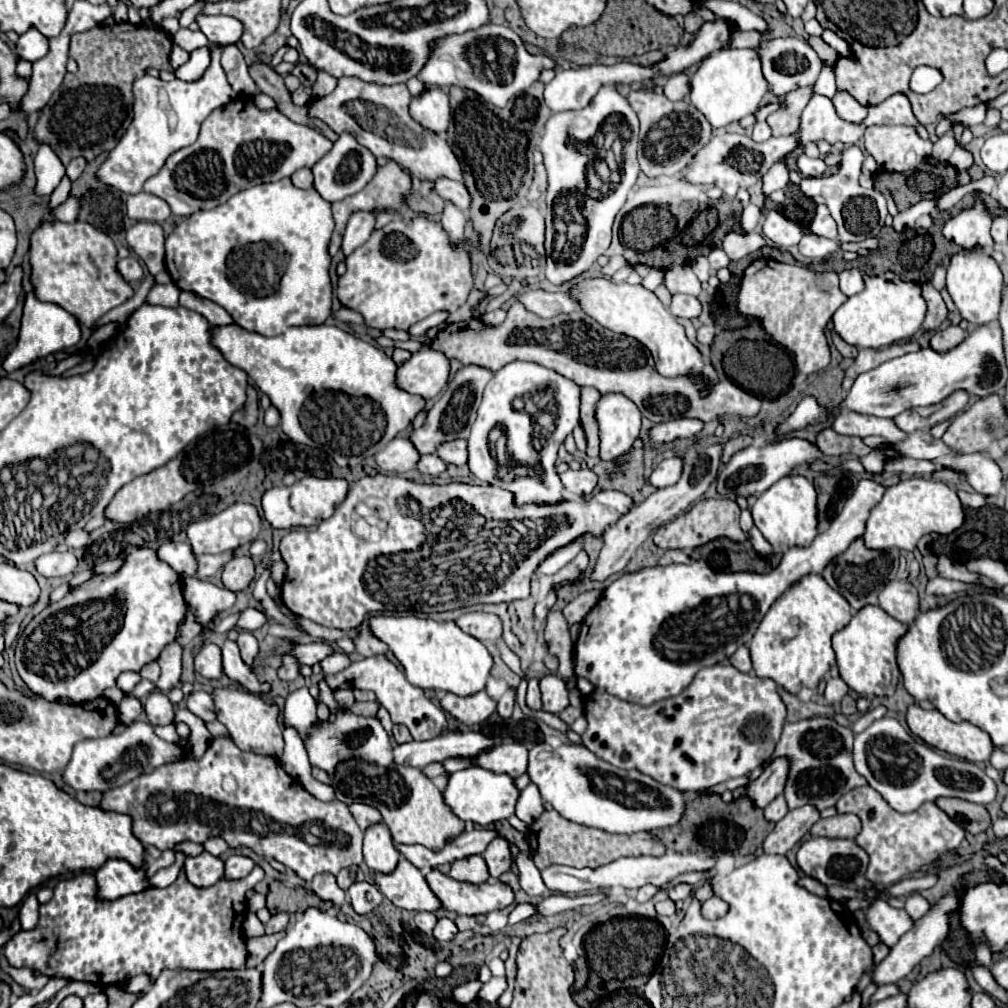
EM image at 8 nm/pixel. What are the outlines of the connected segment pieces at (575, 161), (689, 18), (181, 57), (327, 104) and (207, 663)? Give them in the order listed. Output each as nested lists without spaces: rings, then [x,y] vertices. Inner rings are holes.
[[[601,87],[599,93],[591,99],[591,103],[587,107],[583,107],[579,111],[563,111],[563,113],[551,115],[551,119],[547,121],[547,127],[543,131],[543,139],[541,139],[541,153],[545,157],[545,167],[547,167],[547,175],[549,175],[549,187],[547,187],[549,207],[559,193],[565,193],[565,191],[571,191],[571,189],[579,191],[579,193],[587,191],[585,167],[587,167],[589,155],[591,155],[589,153],[591,137],[599,131],[601,123],[613,113],[619,113],[625,119],[637,121],[635,111],[627,103],[627,99],[617,93],[615,87]],[[569,141],[577,141],[579,147],[569,147]]]
[[[709,9],[691,11],[691,13],[683,15],[683,29],[685,29],[687,33],[695,33],[707,19],[715,19],[715,15],[713,15]]]
[[[175,45],[175,47],[173,47],[173,51],[171,51],[171,67],[173,67],[173,69],[177,69],[177,67],[181,67],[181,65],[183,65],[183,63],[187,63],[187,61],[189,61],[189,53]]]
[[[341,77],[333,93],[311,99],[307,103],[307,115],[327,123],[335,133],[351,131],[359,143],[363,143],[375,157],[387,157],[409,169],[415,177],[431,181],[437,177],[449,177],[461,181],[461,167],[447,141],[437,133],[423,129],[409,115],[411,95],[403,83],[379,85],[367,83],[359,77]]]
[[[205,643],[199,653],[195,655],[195,669],[199,675],[205,679],[219,679],[223,675],[223,665],[221,665],[221,649],[215,643]]]

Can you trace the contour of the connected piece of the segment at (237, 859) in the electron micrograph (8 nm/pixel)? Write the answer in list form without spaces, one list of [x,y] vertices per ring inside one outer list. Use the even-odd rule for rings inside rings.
[[[231,855],[231,857],[225,861],[225,877],[227,877],[227,879],[241,879],[241,877],[249,875],[253,867],[255,867],[255,861],[253,861],[251,857]]]

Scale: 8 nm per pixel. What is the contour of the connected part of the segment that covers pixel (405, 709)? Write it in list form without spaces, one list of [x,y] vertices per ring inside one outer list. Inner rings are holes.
[[[367,657],[363,661],[351,663],[351,683],[353,683],[353,687],[373,691],[377,695],[379,703],[389,711],[393,723],[405,725],[411,731],[413,739],[425,741],[425,739],[433,739],[447,731],[443,711],[423,695],[423,689],[419,689],[407,681],[407,677],[399,665],[393,665],[385,657]]]

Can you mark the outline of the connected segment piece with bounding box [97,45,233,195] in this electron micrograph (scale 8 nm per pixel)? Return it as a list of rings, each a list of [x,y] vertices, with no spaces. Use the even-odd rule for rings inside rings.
[[[211,45],[209,47],[211,51],[211,65],[209,69],[205,71],[205,75],[199,79],[199,81],[193,81],[193,83],[187,83],[187,81],[181,81],[181,79],[173,79],[173,81],[161,81],[159,77],[151,77],[151,75],[145,75],[141,79],[137,79],[133,83],[133,93],[135,93],[135,105],[133,105],[133,123],[131,127],[127,129],[127,133],[121,137],[119,145],[115,147],[115,151],[109,153],[107,161],[101,165],[99,169],[99,177],[103,183],[107,185],[113,185],[117,187],[119,191],[123,193],[139,193],[143,189],[143,183],[159,173],[159,169],[163,167],[165,159],[175,153],[177,149],[181,147],[187,147],[191,143],[195,143],[197,135],[199,135],[199,125],[207,119],[207,115],[215,109],[215,107],[221,107],[223,103],[231,101],[233,99],[233,89],[231,85],[227,83],[227,77],[225,77],[225,71],[219,63],[221,59],[221,53],[223,53],[223,47],[221,45]]]

